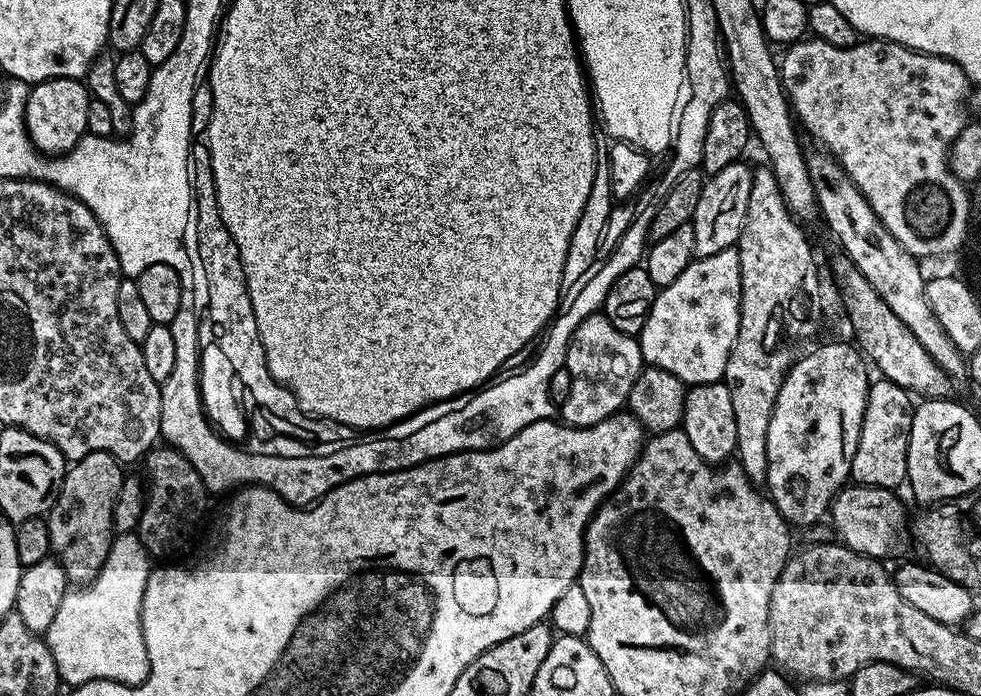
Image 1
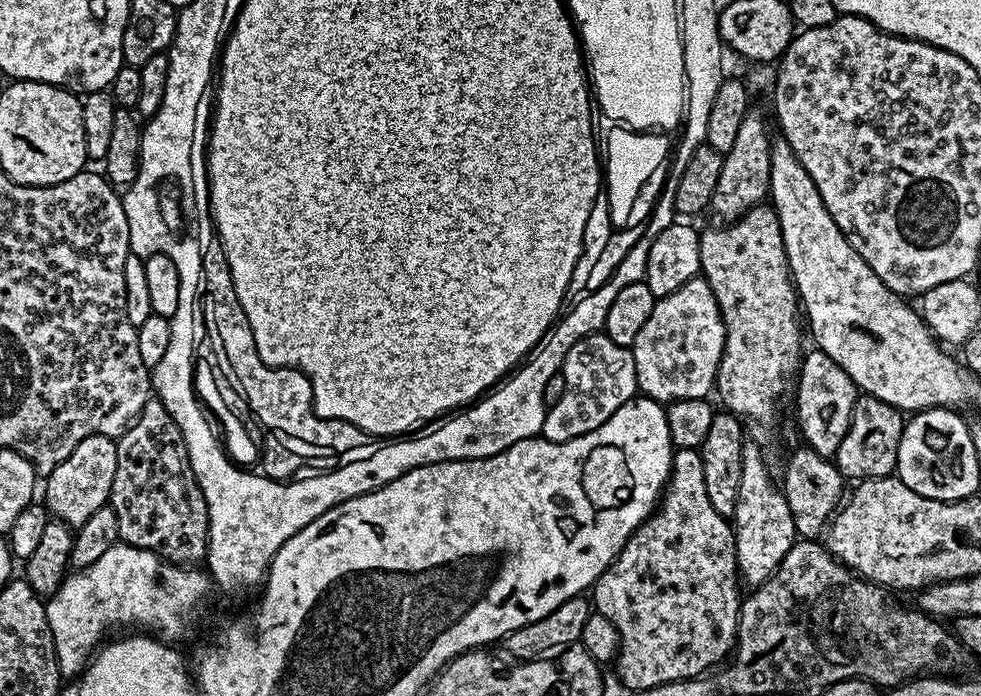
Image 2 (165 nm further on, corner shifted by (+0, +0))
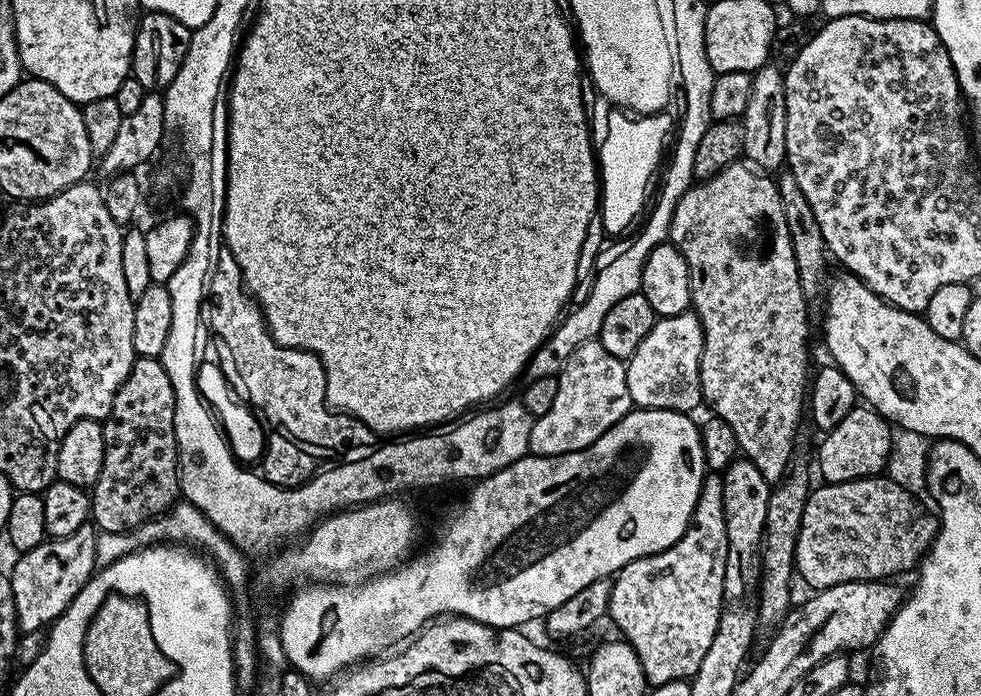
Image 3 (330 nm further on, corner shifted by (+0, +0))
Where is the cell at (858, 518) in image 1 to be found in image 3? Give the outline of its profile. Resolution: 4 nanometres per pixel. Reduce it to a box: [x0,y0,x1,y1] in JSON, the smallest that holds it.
[668,162,810,482]

